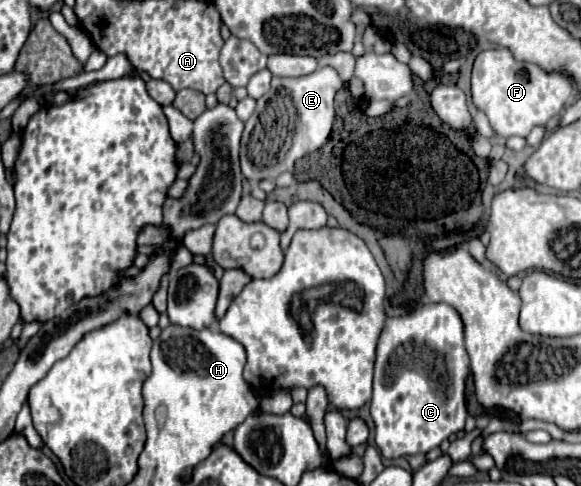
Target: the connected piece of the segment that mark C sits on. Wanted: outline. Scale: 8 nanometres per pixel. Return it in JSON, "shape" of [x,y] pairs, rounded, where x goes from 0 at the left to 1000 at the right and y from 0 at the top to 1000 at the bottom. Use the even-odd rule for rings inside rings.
{"shape":[[[737,623],[709,648],[664,656],[647,722],[644,805],[637,854],[647,879],[647,920],[664,944],[685,944],[750,924],[778,891],[799,883],[806,846],[799,829],[799,788],[809,767],[809,739],[799,718],[799,665],[792,644],[768,623]]]}

